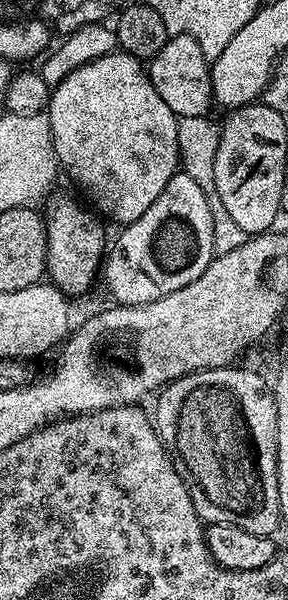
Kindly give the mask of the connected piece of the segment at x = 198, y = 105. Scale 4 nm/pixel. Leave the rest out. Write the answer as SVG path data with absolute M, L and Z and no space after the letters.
M177 33L169 36L162 51L158 51L158 55L151 58L146 72L158 95L162 95L166 107L170 107L170 111L174 111L177 118L209 116L208 108L213 108L214 105L212 71L210 63L202 55L202 47L198 47L198 43L190 35Z

